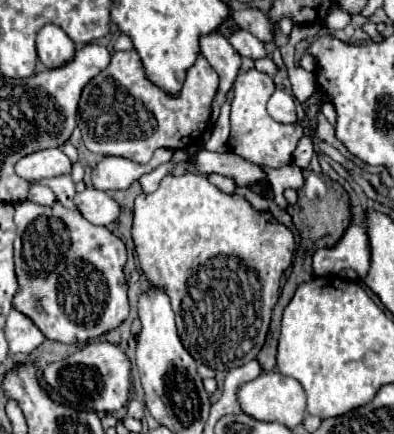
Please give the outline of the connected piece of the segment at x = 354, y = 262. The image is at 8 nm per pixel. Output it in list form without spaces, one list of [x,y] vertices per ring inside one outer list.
[[[361,225],[349,227],[337,245],[321,247],[313,255],[315,275],[337,275],[341,269],[355,269],[365,275],[369,269],[371,251],[367,241],[367,231]]]

